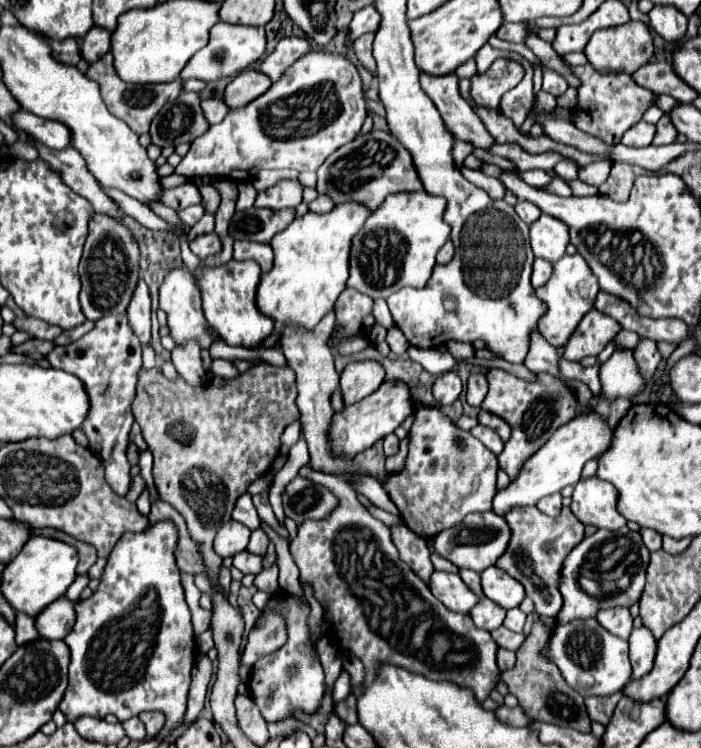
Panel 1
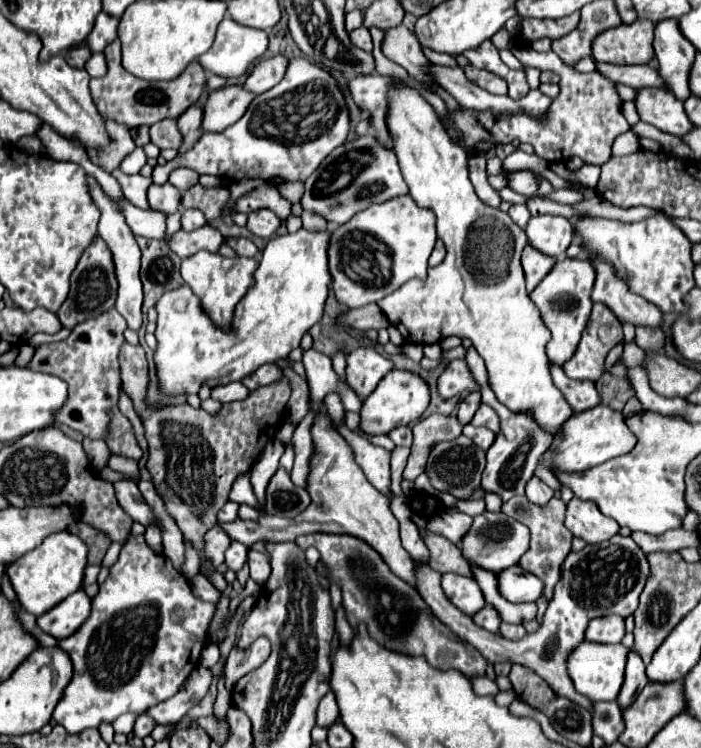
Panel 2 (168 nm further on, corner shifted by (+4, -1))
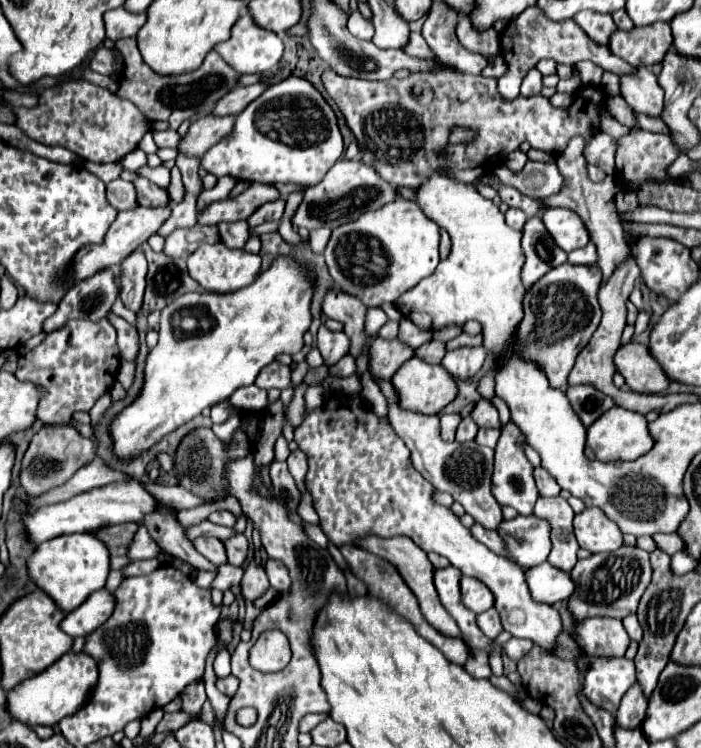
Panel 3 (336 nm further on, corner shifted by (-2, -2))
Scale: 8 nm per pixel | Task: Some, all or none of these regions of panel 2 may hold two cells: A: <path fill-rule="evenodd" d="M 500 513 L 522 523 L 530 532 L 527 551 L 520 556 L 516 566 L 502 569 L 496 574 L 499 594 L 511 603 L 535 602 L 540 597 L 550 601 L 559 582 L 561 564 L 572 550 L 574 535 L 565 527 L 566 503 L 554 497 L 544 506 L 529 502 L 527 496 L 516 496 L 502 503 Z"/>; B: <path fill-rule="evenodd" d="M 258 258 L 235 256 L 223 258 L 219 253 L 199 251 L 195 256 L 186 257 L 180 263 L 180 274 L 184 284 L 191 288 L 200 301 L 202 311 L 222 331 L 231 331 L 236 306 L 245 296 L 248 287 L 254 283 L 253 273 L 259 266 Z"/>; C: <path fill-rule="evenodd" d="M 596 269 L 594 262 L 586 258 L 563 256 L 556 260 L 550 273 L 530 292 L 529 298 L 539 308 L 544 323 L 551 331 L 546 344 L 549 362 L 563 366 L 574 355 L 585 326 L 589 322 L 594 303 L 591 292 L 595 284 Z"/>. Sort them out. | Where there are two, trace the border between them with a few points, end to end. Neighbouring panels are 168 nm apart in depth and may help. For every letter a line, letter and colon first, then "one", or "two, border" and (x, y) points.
A: two, border (516, 566), (518, 565), (527, 573), (532, 573), (542, 583), (542, 596)
B: one
C: one

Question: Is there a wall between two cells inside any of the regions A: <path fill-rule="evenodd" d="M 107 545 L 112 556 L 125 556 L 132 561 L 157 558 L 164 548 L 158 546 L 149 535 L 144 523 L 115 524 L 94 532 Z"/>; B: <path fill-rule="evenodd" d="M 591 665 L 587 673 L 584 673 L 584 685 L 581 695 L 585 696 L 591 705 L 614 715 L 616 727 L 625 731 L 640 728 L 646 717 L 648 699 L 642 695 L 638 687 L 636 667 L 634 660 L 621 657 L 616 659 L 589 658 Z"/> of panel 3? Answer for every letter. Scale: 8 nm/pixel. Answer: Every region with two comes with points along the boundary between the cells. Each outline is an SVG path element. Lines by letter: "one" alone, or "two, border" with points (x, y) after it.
A: two, border (139, 524), (135, 536), (128, 547), (128, 554)
B: two, border (635, 682), (622, 696), (615, 715)

